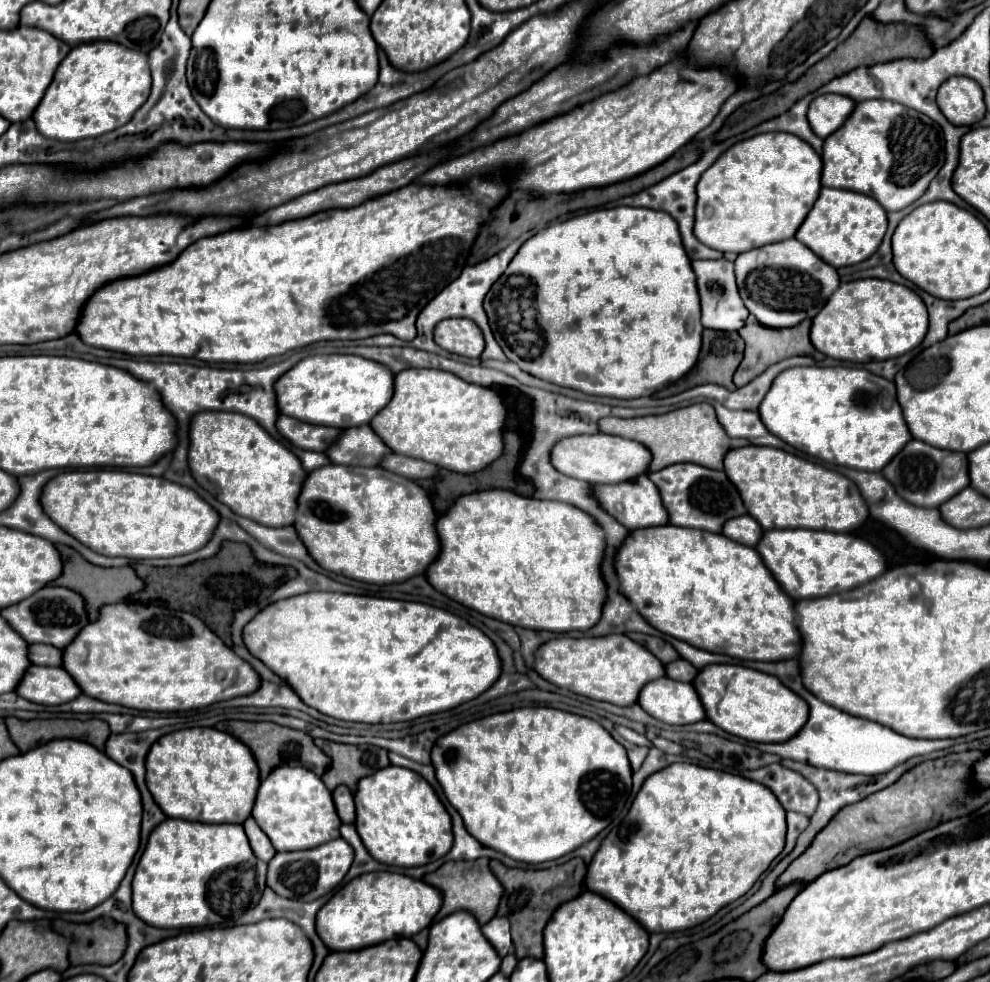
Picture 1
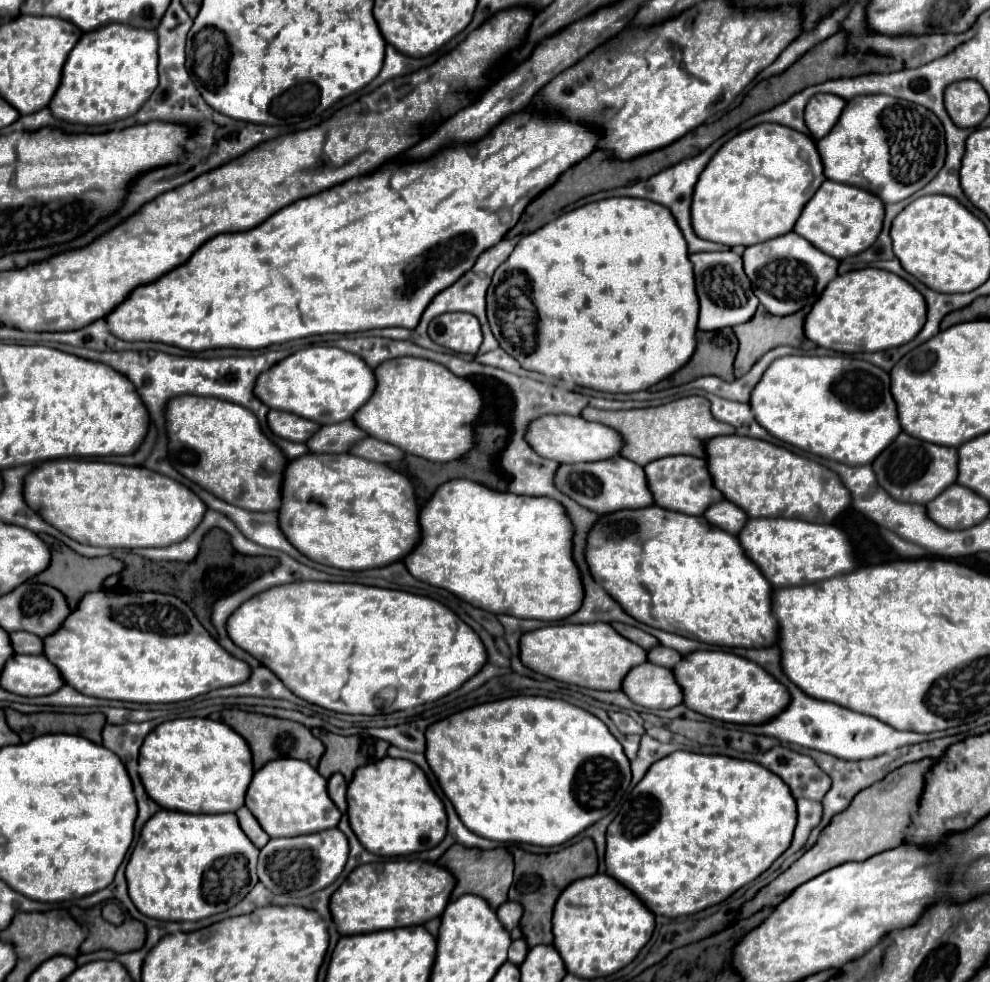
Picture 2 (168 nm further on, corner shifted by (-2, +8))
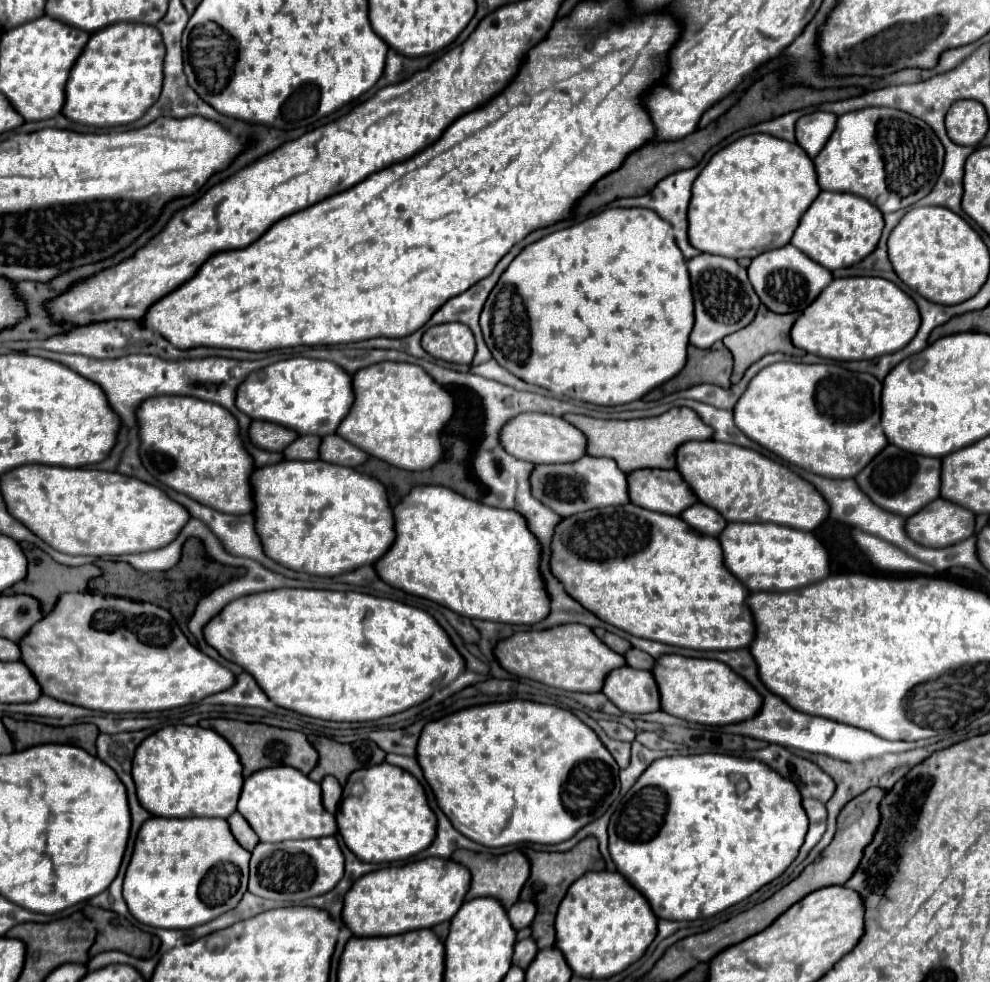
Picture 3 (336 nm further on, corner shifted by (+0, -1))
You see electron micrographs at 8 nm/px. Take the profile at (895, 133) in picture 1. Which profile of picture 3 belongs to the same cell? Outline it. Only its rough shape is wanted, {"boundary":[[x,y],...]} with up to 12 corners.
{"boundary":[[884,107],[838,117],[820,189],[882,213],[926,197],[944,147]]}

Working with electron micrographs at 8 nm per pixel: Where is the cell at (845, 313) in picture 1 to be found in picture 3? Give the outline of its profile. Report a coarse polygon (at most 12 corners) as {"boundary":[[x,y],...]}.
{"boundary":[[880,277],[834,279],[794,347],[874,359],[906,347],[916,303]]}

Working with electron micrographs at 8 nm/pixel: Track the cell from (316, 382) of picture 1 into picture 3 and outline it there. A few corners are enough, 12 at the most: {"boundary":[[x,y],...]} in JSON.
{"boundary":[[332,361],[252,371],[236,407],[298,435],[332,435],[354,401]]}

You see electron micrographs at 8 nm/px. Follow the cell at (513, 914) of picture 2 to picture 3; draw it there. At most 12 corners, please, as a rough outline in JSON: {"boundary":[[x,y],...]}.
{"boundary":[[518,901],[508,909],[514,929],[524,929],[536,915],[532,901]]}

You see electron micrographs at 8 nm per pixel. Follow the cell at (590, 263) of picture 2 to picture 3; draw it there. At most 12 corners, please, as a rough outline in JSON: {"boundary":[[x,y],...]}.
{"boundary":[[606,209],[524,247],[480,327],[594,405],[678,375],[672,225]]}

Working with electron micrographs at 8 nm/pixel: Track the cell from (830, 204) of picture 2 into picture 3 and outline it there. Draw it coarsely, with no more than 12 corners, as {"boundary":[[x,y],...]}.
{"boundary":[[822,191],[790,243],[834,271],[870,255],[882,213]]}

